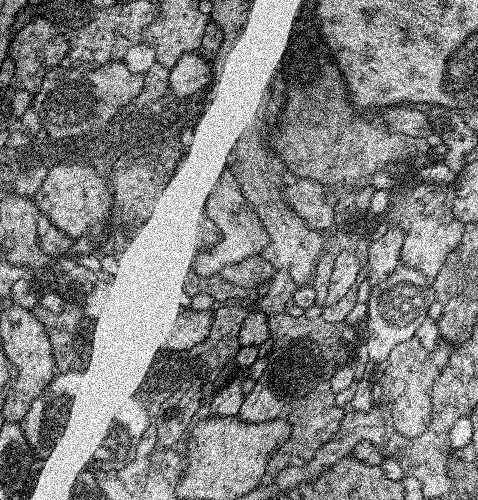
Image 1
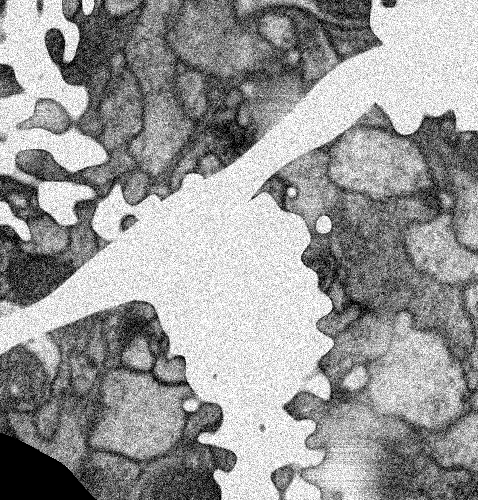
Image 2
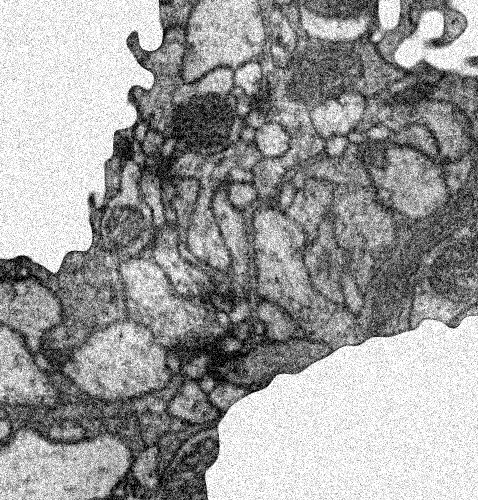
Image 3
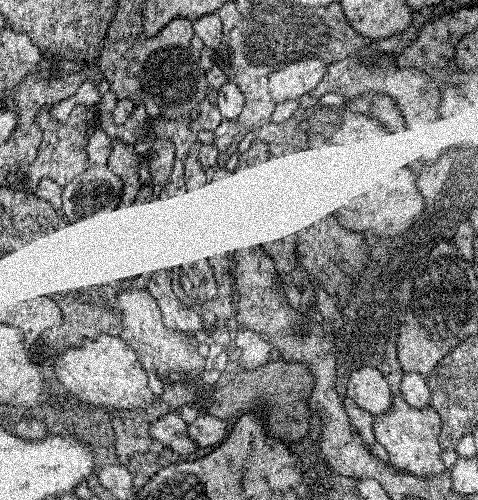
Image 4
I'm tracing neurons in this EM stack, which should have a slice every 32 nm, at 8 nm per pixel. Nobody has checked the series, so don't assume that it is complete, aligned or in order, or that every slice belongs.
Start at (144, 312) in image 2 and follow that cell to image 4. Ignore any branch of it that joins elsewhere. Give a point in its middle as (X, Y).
(215, 78)

